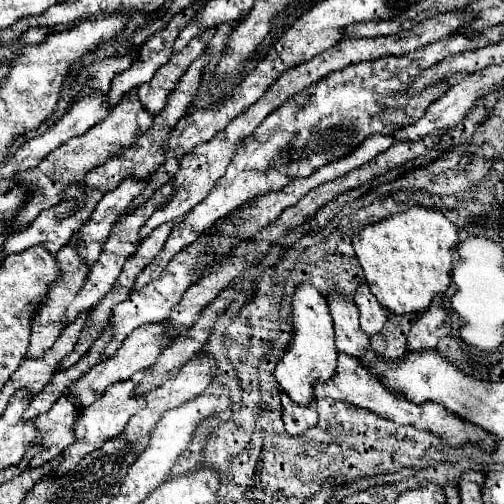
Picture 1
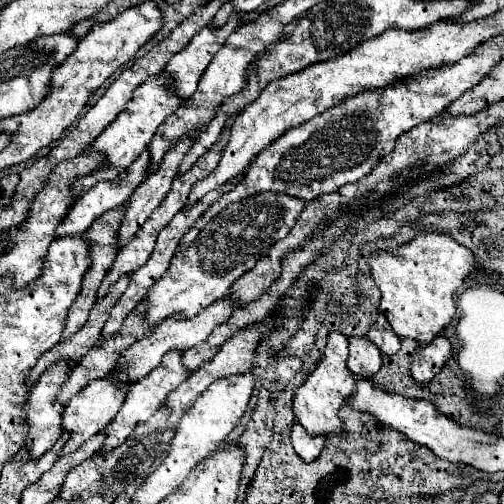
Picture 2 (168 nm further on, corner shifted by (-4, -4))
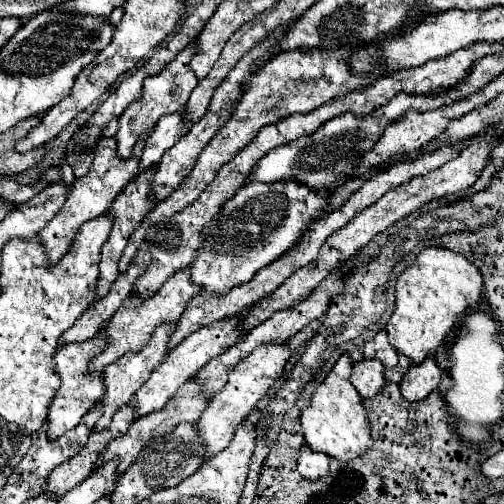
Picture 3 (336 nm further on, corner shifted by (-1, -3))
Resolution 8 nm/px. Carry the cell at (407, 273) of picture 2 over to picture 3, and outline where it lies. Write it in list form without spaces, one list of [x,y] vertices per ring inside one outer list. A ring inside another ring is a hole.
[[[427,246],[425,250],[421,250],[417,254],[417,260],[409,268],[405,268],[397,278],[395,312],[385,326],[385,330],[389,334],[389,342],[399,352],[403,352],[407,358],[411,358],[411,362],[423,362],[423,358],[435,354],[437,346],[443,342],[443,338],[455,326],[455,322],[459,322],[463,312],[469,306],[479,304],[481,292],[483,292],[483,278],[481,278],[479,268],[473,262],[469,262],[463,254],[457,254],[457,252],[447,250],[443,246]]]

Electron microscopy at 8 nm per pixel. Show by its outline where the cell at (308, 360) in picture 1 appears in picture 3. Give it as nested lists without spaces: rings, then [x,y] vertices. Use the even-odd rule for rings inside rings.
[[[341,354],[341,358],[335,362],[327,378],[315,388],[309,406],[299,416],[307,446],[339,460],[353,460],[371,446],[367,414],[363,410],[361,396],[349,382],[349,376],[351,376],[351,358],[347,354]]]

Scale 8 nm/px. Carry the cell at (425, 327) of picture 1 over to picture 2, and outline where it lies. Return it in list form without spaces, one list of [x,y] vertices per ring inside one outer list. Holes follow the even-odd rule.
[[[438,335],[432,343],[418,347],[414,361],[412,361],[410,375],[416,379],[416,383],[424,385],[444,367],[450,355],[452,355],[450,341],[444,335]]]

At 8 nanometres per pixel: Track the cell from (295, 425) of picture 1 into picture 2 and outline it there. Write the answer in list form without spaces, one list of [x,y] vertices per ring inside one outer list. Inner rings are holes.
[[[294,423],[294,427],[292,427],[292,445],[294,445],[294,451],[298,453],[298,457],[304,459],[304,463],[312,463],[320,457],[324,441],[326,441],[324,437],[312,437],[304,431],[304,427],[300,423]]]

